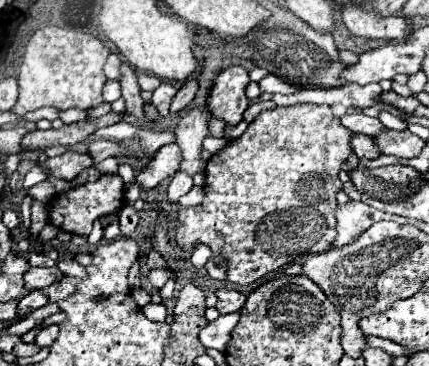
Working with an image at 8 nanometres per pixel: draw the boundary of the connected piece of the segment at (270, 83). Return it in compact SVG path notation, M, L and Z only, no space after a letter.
M267 75L261 83L259 83L259 87L261 87L261 91L265 91L265 93L283 93L283 95L291 95L291 93L297 93L297 91L301 91L303 87L301 85L293 85L293 83L285 83L281 77L277 77L277 75Z

